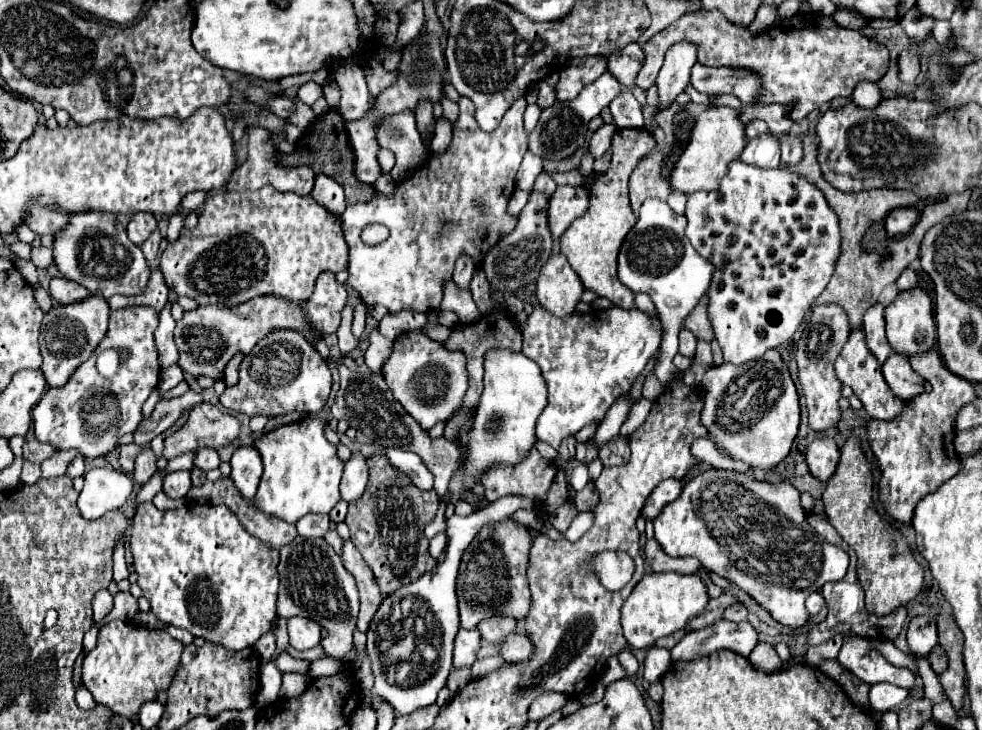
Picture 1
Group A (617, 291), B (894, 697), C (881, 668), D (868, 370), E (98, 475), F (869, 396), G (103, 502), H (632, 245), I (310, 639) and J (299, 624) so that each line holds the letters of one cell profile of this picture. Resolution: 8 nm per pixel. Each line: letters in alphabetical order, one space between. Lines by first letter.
A
B
C
D F
E G
H
I J

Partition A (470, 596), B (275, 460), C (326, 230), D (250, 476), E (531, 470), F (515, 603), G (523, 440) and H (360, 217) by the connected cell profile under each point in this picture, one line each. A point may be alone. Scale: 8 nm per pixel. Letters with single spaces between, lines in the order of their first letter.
A F
B
C
D
E
G
H

